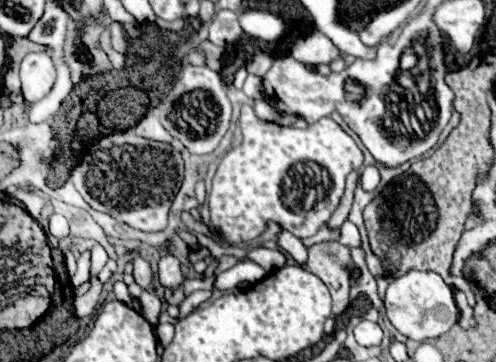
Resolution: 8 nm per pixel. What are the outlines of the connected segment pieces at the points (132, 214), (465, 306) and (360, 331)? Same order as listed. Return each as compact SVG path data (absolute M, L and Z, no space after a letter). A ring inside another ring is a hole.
M114 132L98 138L86 148L68 180L72 180L94 210L110 214L120 224L144 232L162 232L168 224L168 212L182 178L184 164L180 152L170 144L146 140L130 132Z
M454 292L454 298L456 298L456 304L458 304L458 308L460 308L460 326L462 328L472 328L472 326L476 326L476 318L474 318L474 308L468 304L468 300L466 300L466 294L464 292Z
M362 320L356 328L354 328L354 336L358 340L360 346L380 346L382 342L382 328L378 322L368 322L368 320Z

